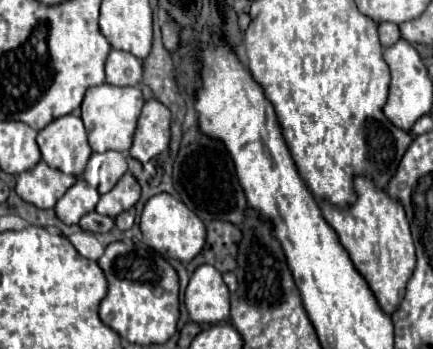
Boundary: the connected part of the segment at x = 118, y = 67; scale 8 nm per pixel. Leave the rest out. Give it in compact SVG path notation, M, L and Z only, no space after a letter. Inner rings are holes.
M111 50L107 64L105 64L105 74L107 74L107 84L113 86L135 86L141 82L141 72L143 72L143 62L135 58L129 52L123 50Z

